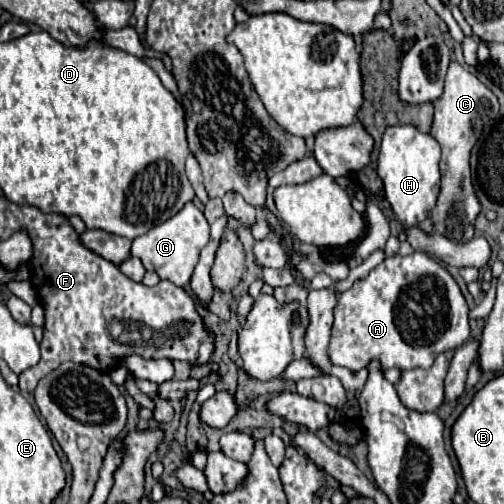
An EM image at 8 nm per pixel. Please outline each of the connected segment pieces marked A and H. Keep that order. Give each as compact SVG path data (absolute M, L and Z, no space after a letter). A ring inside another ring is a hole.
M413 252L405 258L395 254L391 258L385 258L377 268L369 272L365 280L357 282L337 298L331 344L327 352L333 364L345 366L349 370L361 370L371 358L377 358L385 368L413 370L429 368L439 354L461 348L469 336L471 330L467 302L455 278L445 270L445 266L423 252Z
M389 126L381 140L377 174L385 186L389 200L401 226L419 226L437 202L439 194L439 158L441 148L431 134L421 134L413 126Z

